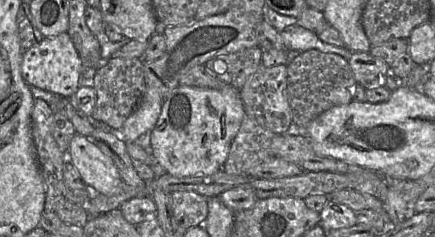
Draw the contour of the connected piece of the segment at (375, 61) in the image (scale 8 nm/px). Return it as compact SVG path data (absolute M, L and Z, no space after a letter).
M353 52L348 63L356 83L365 89L383 85L390 74L390 66L369 52Z

